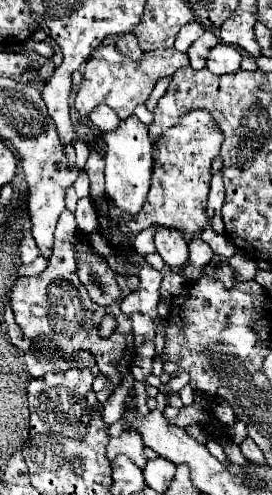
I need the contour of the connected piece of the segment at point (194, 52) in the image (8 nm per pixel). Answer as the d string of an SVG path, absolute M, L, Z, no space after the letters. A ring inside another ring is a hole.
M206 30L190 48L188 48L188 58L190 58L190 66L192 68L202 68L202 66L206 66L204 62L206 62L206 54L210 52L210 46L216 46L218 44L218 38L216 38L216 34L214 32L210 32L210 30Z

